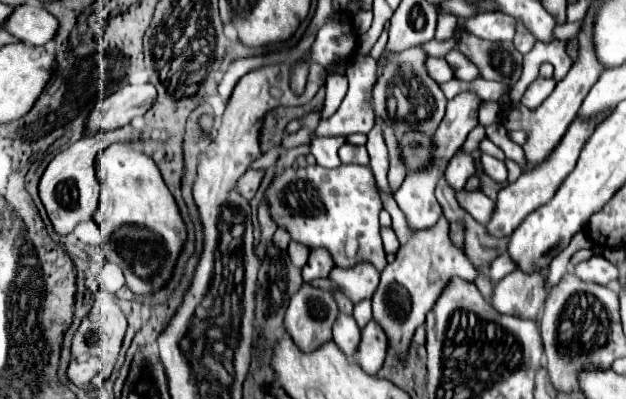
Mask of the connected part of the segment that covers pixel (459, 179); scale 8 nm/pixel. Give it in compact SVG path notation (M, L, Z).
M458 150L446 166L446 180L450 186L454 186L454 190L462 190L474 174L476 174L474 156L464 150Z

